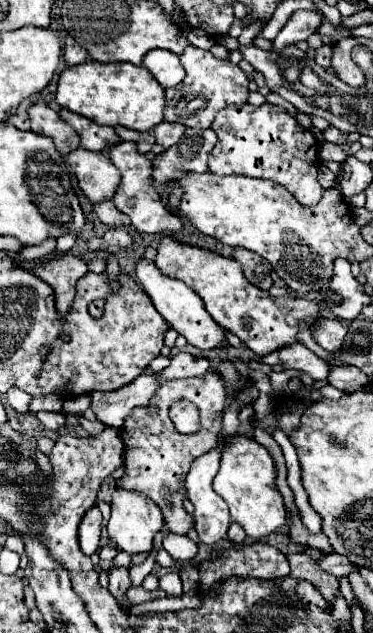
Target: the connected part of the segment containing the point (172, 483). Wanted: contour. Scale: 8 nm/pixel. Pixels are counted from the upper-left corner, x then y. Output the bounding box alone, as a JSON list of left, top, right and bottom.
[118,371,226,535]

